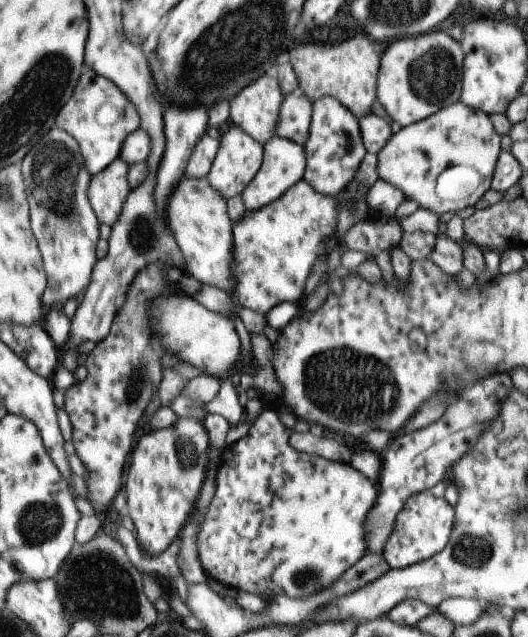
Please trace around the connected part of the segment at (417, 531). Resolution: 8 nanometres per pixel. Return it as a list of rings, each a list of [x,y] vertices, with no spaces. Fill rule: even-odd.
[[[429,491],[407,498],[381,553],[384,562],[389,569],[401,569],[438,554],[447,545],[454,521],[454,508],[444,498],[435,498]]]

